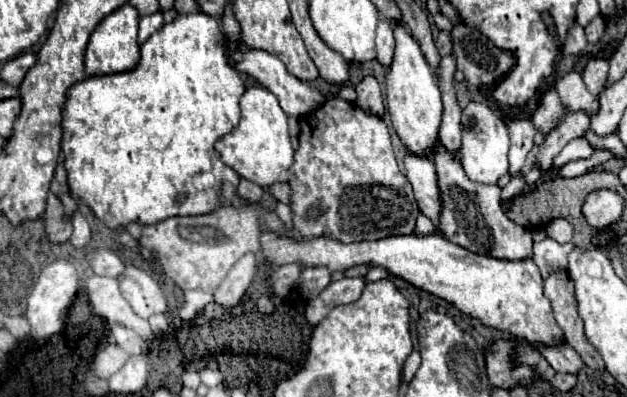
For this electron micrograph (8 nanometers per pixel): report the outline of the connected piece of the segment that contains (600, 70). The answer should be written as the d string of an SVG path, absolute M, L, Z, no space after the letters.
M595 58L587 64L587 68L583 72L583 82L591 94L603 92L607 70L609 70L609 64L607 64L607 60L601 60L601 58Z

